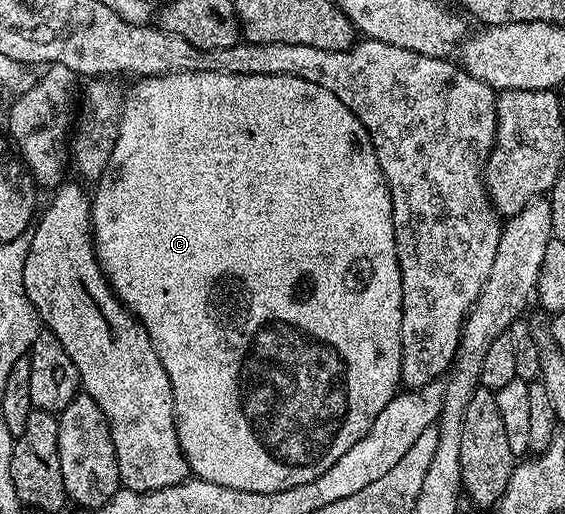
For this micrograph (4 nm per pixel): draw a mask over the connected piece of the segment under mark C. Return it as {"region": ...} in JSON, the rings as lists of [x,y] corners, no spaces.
{"region":[[[175,71],[175,72],[174,72],[174,73],[170,73],[170,74],[169,74],[169,75],[146,75],[146,76],[143,76],[143,77],[140,77],[140,78],[137,78],[137,79],[136,79],[136,80],[135,80],[135,82],[133,82],[133,83],[136,83],[136,84],[134,84],[134,85],[133,85],[133,87],[132,87],[132,88],[130,88],[130,89],[129,89],[129,91],[126,91],[126,94],[125,94],[125,95],[124,95],[124,96],[123,96],[123,99],[122,99],[122,110],[121,110],[121,112],[120,112],[120,132],[119,132],[119,133],[118,133],[118,137],[117,137],[117,138],[116,138],[116,144],[115,144],[115,145],[114,145],[114,149],[113,149],[113,150],[112,150],[112,152],[111,152],[111,153],[110,153],[110,161],[109,161],[109,162],[108,162],[108,164],[107,164],[107,165],[106,165],[106,169],[105,169],[105,170],[104,170],[104,172],[102,172],[102,174],[100,174],[100,177],[99,177],[99,179],[97,179],[97,180],[95,180],[95,183],[94,183],[94,187],[96,187],[96,192],[95,192],[95,191],[94,191],[94,190],[93,190],[93,191],[92,191],[92,192],[91,192],[91,195],[90,195],[90,202],[91,202],[91,205],[92,205],[92,241],[93,241],[93,243],[95,243],[95,244],[96,244],[96,260],[97,260],[97,261],[98,261],[98,262],[100,262],[100,267],[101,267],[101,269],[103,269],[103,270],[104,270],[104,276],[106,276],[106,278],[108,278],[108,284],[110,284],[110,285],[111,285],[111,287],[112,287],[112,291],[113,291],[113,293],[115,293],[115,295],[116,295],[116,297],[117,297],[117,299],[119,299],[119,300],[120,300],[120,302],[121,302],[121,303],[123,303],[123,304],[124,304],[124,306],[125,306],[125,307],[127,307],[127,309],[128,309],[128,312],[130,312],[130,314],[131,314],[131,315],[132,315],[132,316],[133,316],[133,317],[134,317],[134,318],[136,318],[136,319],[137,319],[137,320],[138,320],[138,321],[139,321],[139,322],[140,322],[140,323],[141,323],[141,324],[142,324],[142,325],[143,325],[143,327],[144,327],[144,328],[145,328],[145,329],[146,329],[146,333],[147,333],[147,334],[148,334],[148,336],[149,336],[149,337],[150,337],[150,341],[151,341],[151,342],[152,342],[152,344],[153,344],[153,345],[154,345],[154,349],[155,349],[155,350],[156,350],[156,352],[157,352],[157,353],[158,353],[158,361],[162,361],[162,369],[166,369],[166,377],[170,377],[170,385],[171,385],[171,386],[172,386],[172,392],[173,392],[173,393],[174,393],[174,413],[175,413],[175,414],[176,414],[176,432],[177,432],[177,433],[178,433],[178,441],[179,441],[179,442],[180,442],[180,448],[181,448],[181,449],[182,449],[182,453],[183,453],[183,454],[184,454],[184,459],[185,459],[185,461],[187,461],[187,463],[188,463],[188,469],[189,469],[189,472],[191,472],[191,474],[192,474],[192,475],[193,475],[193,476],[195,476],[195,478],[197,478],[197,479],[205,479],[205,480],[206,480],[206,481],[210,481],[210,482],[211,482],[211,483],[213,483],[213,484],[214,484],[214,485],[222,485],[222,486],[223,486],[223,487],[229,487],[229,488],[230,488],[230,489],[238,489],[238,490],[239,490],[239,491],[245,491],[245,492],[246,492],[246,493],[278,493],[278,492],[279,492],[279,491],[289,491],[289,490],[290,490],[290,489],[294,489],[294,485],[306,485],[306,481],[314,481],[314,477],[318,477],[318,476],[319,476],[319,475],[321,475],[321,474],[322,474],[322,473],[326,473],[326,469],[330,469],[330,465],[334,465],[334,464],[335,464],[335,463],[336,463],[336,462],[337,462],[337,461],[338,461],[338,457],[342,457],[342,453],[346,453],[346,449],[350,449],[350,448],[351,448],[351,447],[352,447],[352,446],[353,446],[353,445],[355,445],[355,443],[356,443],[356,442],[358,442],[358,441],[359,441],[359,439],[361,439],[361,437],[363,437],[363,436],[364,436],[364,434],[365,434],[365,433],[366,433],[366,432],[368,432],[368,430],[369,430],[369,429],[370,429],[370,425],[371,425],[371,424],[372,424],[372,422],[373,422],[373,421],[374,421],[374,417],[378,417],[378,413],[382,413],[382,409],[386,409],[386,405],[387,405],[387,404],[388,404],[388,403],[389,403],[389,402],[390,402],[390,401],[391,401],[391,399],[392,399],[392,398],[394,398],[394,396],[396,396],[396,394],[398,394],[398,388],[399,388],[399,387],[400,387],[400,386],[401,386],[401,381],[400,381],[400,370],[401,370],[401,369],[402,369],[402,273],[401,273],[401,272],[400,272],[400,266],[399,266],[399,265],[398,265],[398,257],[397,257],[397,256],[396,256],[396,246],[395,246],[395,245],[394,245],[394,217],[393,217],[393,216],[392,216],[392,198],[391,198],[391,197],[390,197],[390,189],[389,189],[389,188],[388,188],[388,182],[386,182],[386,181],[385,181],[385,179],[384,179],[384,174],[383,174],[383,173],[382,173],[382,169],[381,169],[381,168],[380,168],[380,166],[379,166],[379,165],[378,165],[378,157],[377,157],[377,156],[376,156],[376,154],[375,154],[375,153],[374,153],[374,145],[373,145],[373,144],[372,144],[372,142],[371,142],[371,141],[370,141],[370,137],[369,137],[369,136],[368,136],[368,134],[367,134],[367,133],[366,133],[366,129],[365,129],[365,128],[364,128],[364,126],[363,126],[363,125],[362,125],[362,121],[358,121],[358,117],[354,117],[354,113],[350,113],[350,109],[346,109],[346,105],[342,105],[342,101],[338,101],[338,97],[334,97],[334,93],[330,93],[330,89],[322,89],[322,85],[314,85],[314,81],[306,81],[306,80],[305,80],[305,79],[303,79],[303,78],[302,78],[302,76],[300,76],[300,75],[243,75],[243,74],[242,74],[242,73],[222,73],[222,72],[221,72],[221,71]]]}

